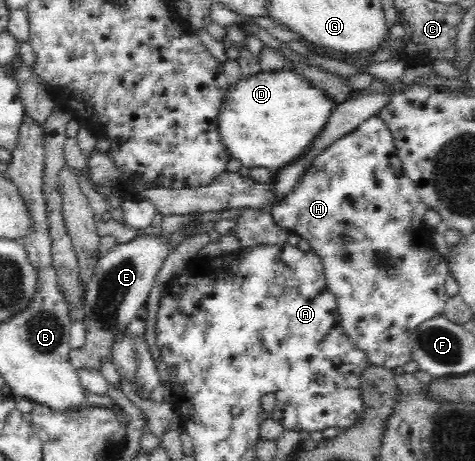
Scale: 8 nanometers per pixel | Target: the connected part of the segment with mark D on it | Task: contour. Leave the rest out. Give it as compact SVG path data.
M283 67L273 72L260 71L243 77L233 89L228 90L223 98L218 130L231 158L237 159L245 167L262 167L272 173L278 173L279 170L286 169L293 162L306 157L306 153L314 145L314 139L321 135L329 122L335 105L337 103L334 99L329 99L323 90L311 85L294 67Z

